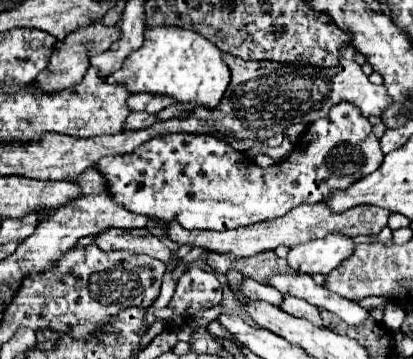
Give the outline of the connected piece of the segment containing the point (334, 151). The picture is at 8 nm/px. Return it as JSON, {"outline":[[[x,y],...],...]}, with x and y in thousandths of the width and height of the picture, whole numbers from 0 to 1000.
{"outline":[[[818,287],[799,304],[794,326],[770,331],[746,354],[746,365],[712,404],[697,443],[659,465],[625,465],[591,426],[562,415],[538,393],[528,398],[523,382],[412,370],[344,398],[310,432],[266,432],[257,443],[242,443],[232,471],[257,487],[257,504],[266,510],[266,543],[276,543],[276,554],[295,565],[295,577],[324,593],[426,616],[446,638],[547,643],[625,616],[673,610],[678,599],[692,599],[702,582],[731,565],[770,565],[809,526],[838,526],[867,499],[910,476],[925,443],[930,426],[901,370],[901,348],[881,337],[881,320],[867,309],[867,298],[857,298],[852,287]]]}

